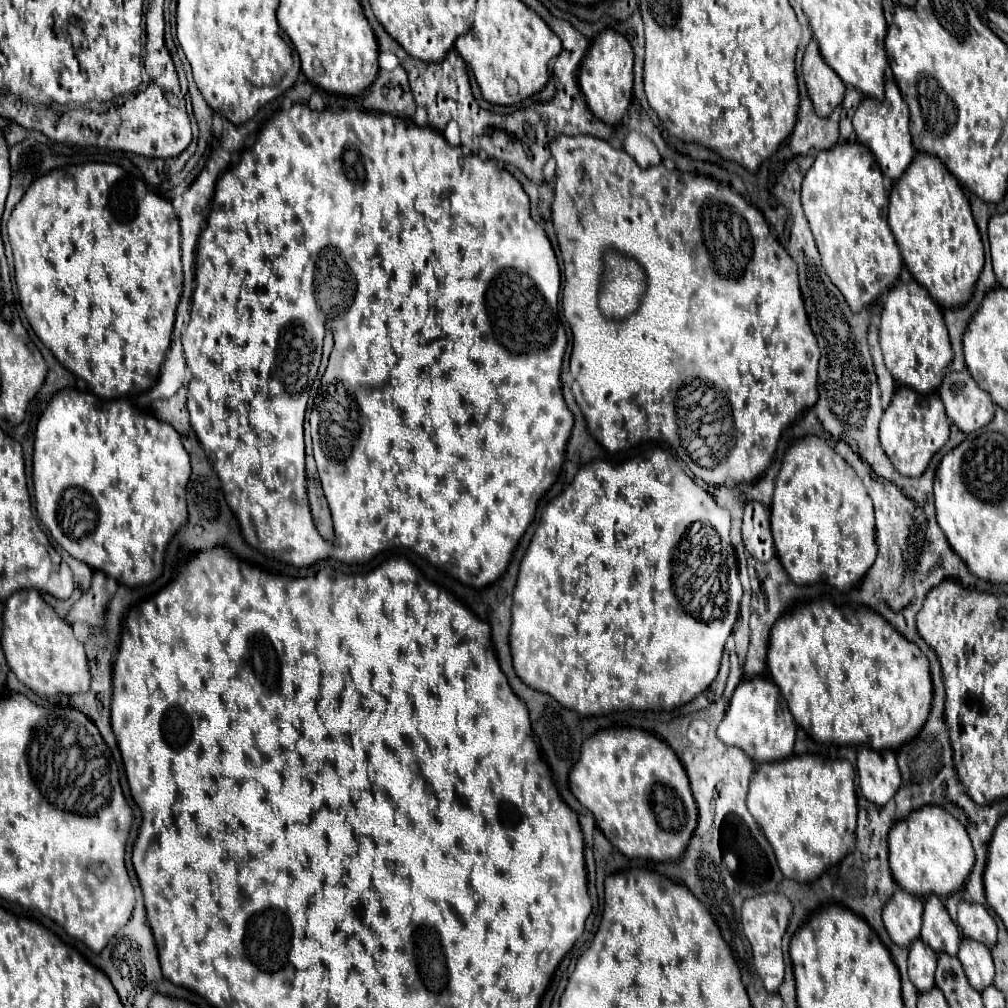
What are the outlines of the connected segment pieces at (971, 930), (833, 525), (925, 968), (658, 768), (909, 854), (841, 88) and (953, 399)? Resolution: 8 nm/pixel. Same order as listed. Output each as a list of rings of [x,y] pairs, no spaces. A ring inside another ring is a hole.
[[[961,901],[959,903],[959,913],[957,913],[957,923],[959,923],[965,937],[981,941],[989,949],[995,947],[997,925],[995,925],[993,917],[987,913],[985,907],[981,907],[977,903]]]
[[[813,435],[795,441],[785,453],[779,477],[775,481],[771,527],[777,557],[795,585],[825,583],[833,585],[839,591],[851,589],[861,581],[861,577],[865,577],[869,565],[873,565],[877,557],[873,501],[863,481],[857,477],[857,473],[853,471],[853,467],[849,467],[845,459],[841,459],[823,439]]]
[[[921,939],[913,941],[909,947],[909,979],[919,993],[935,987],[933,973],[937,967],[937,953],[929,949]]]
[[[603,729],[589,737],[581,747],[579,763],[569,773],[569,787],[581,805],[593,813],[603,835],[631,859],[679,861],[697,827],[697,801],[679,757],[663,739],[643,729]]]
[[[927,805],[927,807],[913,811],[907,819],[897,821],[893,825],[893,829],[889,831],[889,867],[891,867],[893,879],[901,889],[905,889],[913,895],[949,897],[965,885],[973,865],[975,865],[975,851],[973,851],[971,839],[967,835],[967,829],[951,813],[947,813],[945,809],[941,809],[937,805]]]
[[[811,39],[811,43],[805,49],[803,77],[809,87],[809,95],[811,95],[817,115],[827,117],[835,107],[841,105],[843,95],[845,95],[845,83],[825,63],[815,39]]]
[[[967,369],[947,373],[939,387],[939,397],[945,403],[947,417],[963,433],[973,433],[985,427],[995,415],[995,403],[983,389],[979,389]]]

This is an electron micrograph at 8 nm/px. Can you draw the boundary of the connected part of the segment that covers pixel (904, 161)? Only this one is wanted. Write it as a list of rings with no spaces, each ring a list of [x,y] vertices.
[[[887,79],[885,83],[883,101],[877,101],[871,97],[863,99],[863,103],[857,107],[853,115],[853,129],[857,133],[857,139],[877,157],[877,163],[881,165],[883,175],[897,181],[897,177],[901,177],[901,173],[905,173],[905,169],[909,167],[909,161],[913,161],[915,147],[909,135],[909,109],[893,79]]]

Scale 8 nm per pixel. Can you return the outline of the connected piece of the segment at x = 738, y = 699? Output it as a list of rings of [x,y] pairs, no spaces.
[[[763,677],[741,681],[717,729],[717,735],[723,743],[743,749],[755,763],[783,761],[785,757],[789,757],[793,753],[795,733],[797,733],[797,725],[793,721],[793,715],[787,709],[781,689]]]

